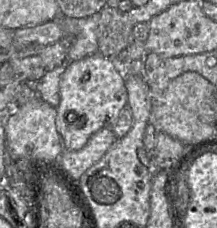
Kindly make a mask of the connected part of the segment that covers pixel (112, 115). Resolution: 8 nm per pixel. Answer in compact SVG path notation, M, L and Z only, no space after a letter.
M94 54L70 63L60 77L60 102L56 107L56 127L62 138L64 149L81 150L90 137L105 126L112 126L117 121L120 111L127 105L125 73L114 59L101 54Z

